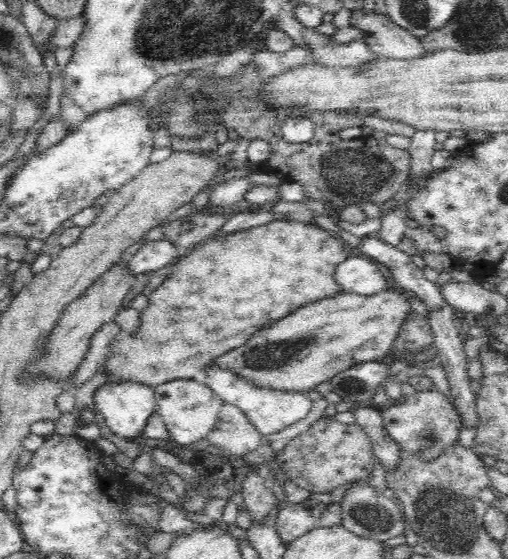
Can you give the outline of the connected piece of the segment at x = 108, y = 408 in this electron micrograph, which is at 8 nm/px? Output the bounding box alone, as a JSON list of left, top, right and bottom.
[94,383,158,440]

